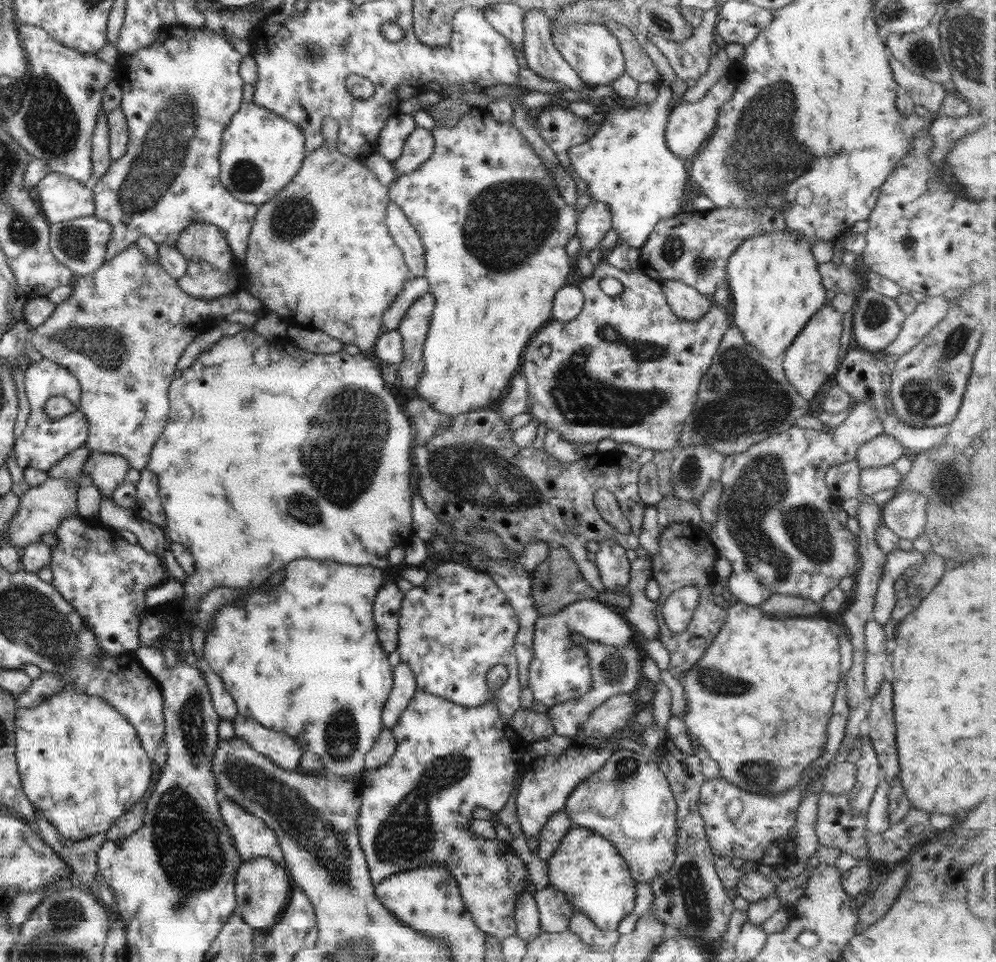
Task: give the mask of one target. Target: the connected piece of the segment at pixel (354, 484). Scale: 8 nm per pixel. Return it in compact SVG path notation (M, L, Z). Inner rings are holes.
M244 328L236 335L223 337L209 350L200 353L196 362L181 370L180 378L174 379L169 385L167 391L169 422L165 424L160 438L155 442L145 468L154 473L159 482L159 497L167 520L164 533L168 542L183 544L191 550L195 560L195 571L188 574L186 581L182 583L183 602L186 603L186 612L190 619L196 612L198 601L214 588L258 589L266 584L270 574L276 572L276 568L284 569L296 558L329 559L340 564L386 568L389 565L388 551L395 545L410 543L414 536L411 513L413 495L410 491L410 467L413 466L410 462L412 423L382 379L379 365L362 353L346 354L340 351L332 354L316 354L316 358L312 358L312 354L308 358L292 358L286 350L300 350L300 348L286 342L284 348L280 350L276 344L265 341L263 336L254 332L252 328ZM296 498L298 502L306 498L306 506L302 504L298 506Z

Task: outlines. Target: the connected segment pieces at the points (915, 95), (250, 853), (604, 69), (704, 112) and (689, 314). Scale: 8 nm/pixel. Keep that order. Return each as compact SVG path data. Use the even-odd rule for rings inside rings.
M888 47L885 48L885 53L889 56L888 64L892 69L894 80L899 84L898 89L907 92L913 98L915 105L924 106L934 119L940 118L941 103L950 92L940 83L932 82L929 78L908 70L908 67L891 55Z
M224 797L219 805L219 811L229 828L242 862L266 857L282 867L285 866L278 837L261 818L250 814L228 797Z
M571 22L563 27L552 25L551 33L556 50L589 87L610 85L625 73L625 58L618 39L603 24Z
M724 76L708 90L699 102L687 103L682 101L675 103L669 112L666 128L666 145L668 145L668 149L687 163L693 156L696 156L707 139L714 134L716 122L718 122L718 116L720 116L720 108L733 98L734 91L733 78Z
M664 280L661 289L672 312L684 320L700 320L711 308L709 296L681 280Z

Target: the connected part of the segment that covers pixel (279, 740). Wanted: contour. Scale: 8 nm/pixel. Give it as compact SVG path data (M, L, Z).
M240 714L231 721L235 736L247 742L256 752L267 756L286 770L293 771L298 768L304 751L295 738L261 726L252 718Z

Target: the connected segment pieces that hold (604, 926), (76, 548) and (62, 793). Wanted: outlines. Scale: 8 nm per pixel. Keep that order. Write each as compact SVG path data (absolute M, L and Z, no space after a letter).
M575 826L560 841L548 862L549 886L563 892L572 910L581 910L600 930L614 930L632 912L636 882L618 849L588 828Z
M78 517L65 518L53 533L56 535L57 545L51 546L50 568L54 576L52 587L80 614L82 623L96 635L98 645L106 655L134 654L140 642L138 615L147 609L146 592L167 580L161 557L148 553L138 543L126 542L118 531L110 530L98 521Z
M63 688L38 706L15 708L17 769L27 799L51 822L63 838L82 840L104 833L133 804L142 801L152 780L152 761L141 745L139 734L103 698Z

